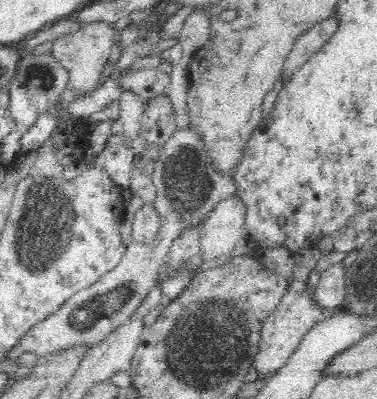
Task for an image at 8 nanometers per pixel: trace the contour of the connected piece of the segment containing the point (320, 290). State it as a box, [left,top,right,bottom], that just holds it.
[309,263,347,311]

